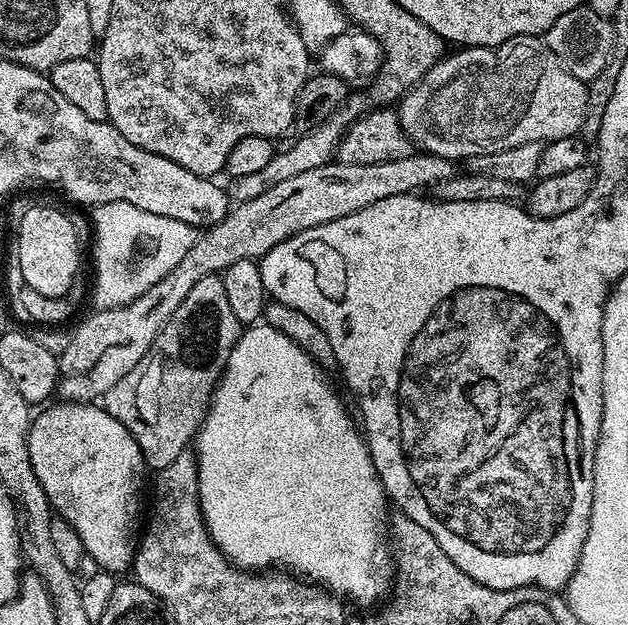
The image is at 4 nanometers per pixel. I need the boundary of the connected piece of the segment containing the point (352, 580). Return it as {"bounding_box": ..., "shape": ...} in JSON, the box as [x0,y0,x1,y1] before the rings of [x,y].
{"bounding_box":[194,325,386,603],"shape":[[[252,325],[241,334],[239,341],[234,345],[234,349],[228,358],[228,365],[224,369],[223,375],[220,377],[216,390],[212,392],[212,402],[209,403],[207,411],[204,412],[204,422],[200,424],[198,434],[194,439],[194,454],[196,457],[196,472],[198,473],[198,493],[200,494],[200,508],[204,514],[204,523],[208,526],[212,540],[216,543],[216,550],[224,554],[224,558],[229,563],[241,569],[284,569],[280,567],[289,567],[292,571],[298,571],[305,580],[311,581],[316,585],[323,585],[331,594],[337,597],[343,597],[345,600],[353,599],[356,603],[372,603],[380,595],[380,563],[376,558],[380,555],[380,542],[383,541],[384,535],[386,539],[386,515],[384,519],[384,503],[386,504],[386,494],[384,486],[380,483],[380,478],[376,472],[376,466],[372,460],[372,454],[368,452],[368,444],[362,434],[361,428],[358,426],[357,420],[348,416],[348,411],[344,408],[344,403],[340,400],[340,395],[324,380],[325,372],[319,363],[306,354],[298,345],[294,345],[294,341],[290,341],[290,337],[286,337],[286,333],[282,333],[277,327],[267,325]]]}

